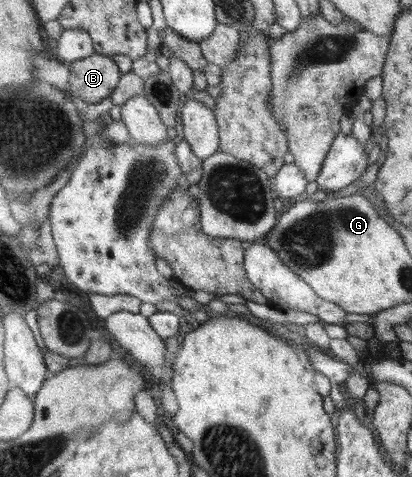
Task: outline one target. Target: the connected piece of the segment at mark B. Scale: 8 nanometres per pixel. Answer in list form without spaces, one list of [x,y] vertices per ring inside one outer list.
[[[95,53],[70,63],[69,68],[69,94],[82,104],[99,104],[109,97],[122,75],[112,57]]]

